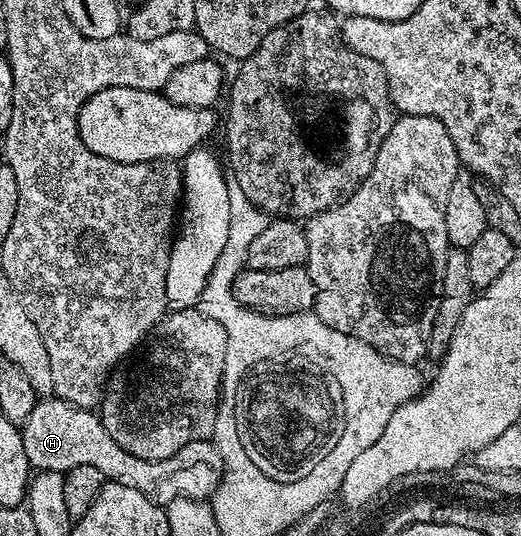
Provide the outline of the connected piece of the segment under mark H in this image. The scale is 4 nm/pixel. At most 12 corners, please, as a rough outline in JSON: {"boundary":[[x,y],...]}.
{"boundary":[[41,398],[22,424],[29,468],[98,469],[161,505],[207,500],[215,442],[146,461],[95,410]]}

